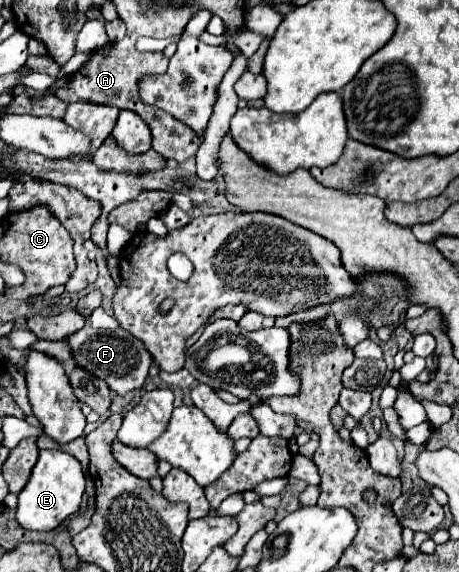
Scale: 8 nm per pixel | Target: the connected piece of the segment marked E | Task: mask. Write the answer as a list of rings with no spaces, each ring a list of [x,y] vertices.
[[[42,449],[28,483],[18,493],[18,507],[16,507],[18,525],[30,531],[56,529],[64,519],[72,517],[80,509],[84,487],[86,487],[86,481],[84,481],[84,473],[78,459],[62,451]]]

